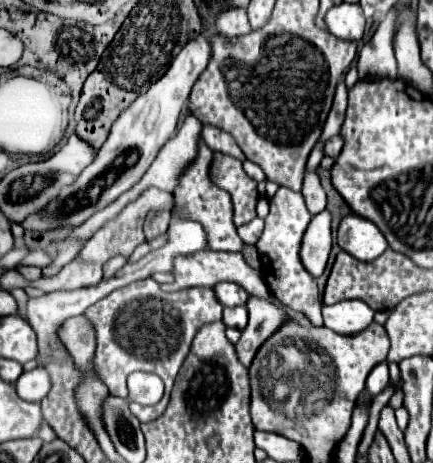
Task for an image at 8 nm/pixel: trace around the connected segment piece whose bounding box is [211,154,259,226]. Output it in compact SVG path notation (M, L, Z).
M215 154L215 162L211 166L211 178L213 182L227 190L233 198L233 222L235 226L251 222L255 214L257 204L257 182L253 182L245 170L243 162L237 162L235 158L229 158L225 154Z

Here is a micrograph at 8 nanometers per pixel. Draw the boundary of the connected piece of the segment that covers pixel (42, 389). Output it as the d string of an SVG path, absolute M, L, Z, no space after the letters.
M35 368L31 372L23 372L15 386L19 398L25 398L27 402L41 402L51 390L51 376L45 368Z

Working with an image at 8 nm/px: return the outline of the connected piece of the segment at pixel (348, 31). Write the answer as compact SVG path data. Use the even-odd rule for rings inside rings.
M341 4L335 6L329 16L325 16L329 32L345 42L359 42L365 30L365 18L357 4Z

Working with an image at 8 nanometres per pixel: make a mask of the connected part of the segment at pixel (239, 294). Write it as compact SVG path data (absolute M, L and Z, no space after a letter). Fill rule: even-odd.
M219 282L213 290L223 306L245 306L249 300L249 294L235 282Z

